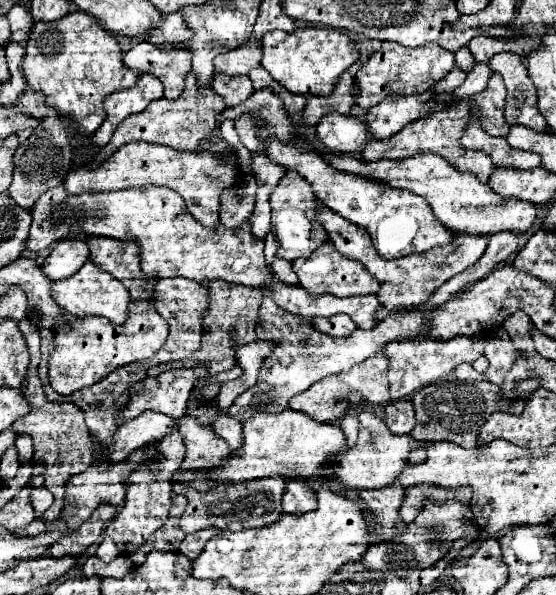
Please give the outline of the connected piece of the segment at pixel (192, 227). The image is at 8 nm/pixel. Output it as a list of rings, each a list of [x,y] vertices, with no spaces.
[[[56,186],[44,192],[34,208],[32,226],[26,246],[30,250],[46,250],[54,240],[64,236],[112,236],[122,240],[138,240],[142,246],[142,270],[152,278],[190,278],[196,282],[208,280],[226,280],[232,284],[252,286],[264,292],[270,292],[272,300],[300,316],[316,318],[316,316],[334,316],[348,314],[358,328],[372,330],[378,326],[374,314],[380,308],[380,302],[374,294],[366,296],[346,296],[338,298],[332,294],[312,296],[300,284],[284,284],[272,274],[270,266],[264,260],[262,248],[264,242],[256,238],[250,230],[250,222],[244,222],[240,228],[226,228],[222,222],[214,228],[202,226],[186,208],[182,196],[168,188],[136,188],[136,190],[118,190],[108,194],[66,194],[62,186]]]

